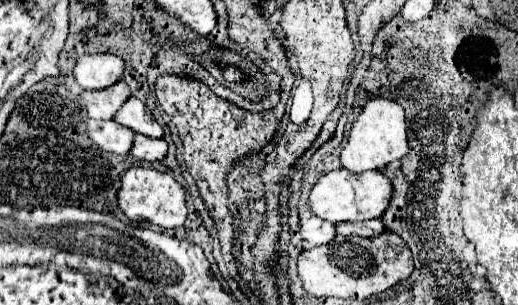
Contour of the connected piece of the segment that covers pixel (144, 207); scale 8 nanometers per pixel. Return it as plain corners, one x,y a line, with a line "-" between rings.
129,168
121,176
119,190
119,208
133,222
151,222
159,228
179,228
187,220
187,204
185,204
185,188
175,182
173,176
157,172
155,168

